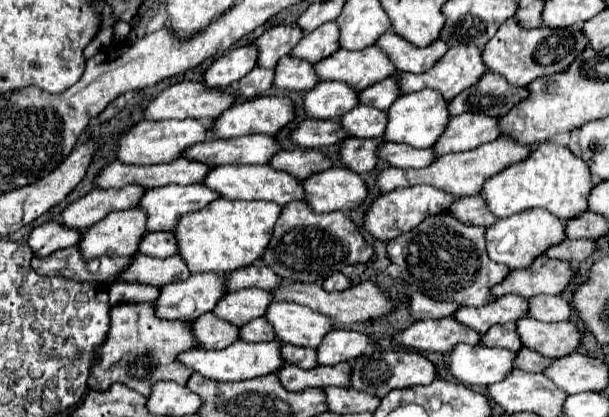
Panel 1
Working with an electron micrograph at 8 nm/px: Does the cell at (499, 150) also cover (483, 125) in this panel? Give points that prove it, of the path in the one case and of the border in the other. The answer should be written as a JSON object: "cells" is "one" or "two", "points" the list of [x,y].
{"cells":"two","points":[[436,157],[450,153],[459,153],[474,150],[475,148],[482,146],[483,144],[494,142],[495,140],[497,140],[497,138],[500,137]]}

